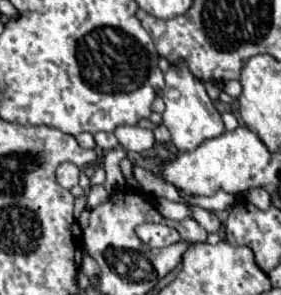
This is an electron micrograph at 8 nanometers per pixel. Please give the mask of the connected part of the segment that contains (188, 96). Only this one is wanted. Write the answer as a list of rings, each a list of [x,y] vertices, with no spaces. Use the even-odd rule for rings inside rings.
[[[178,60],[168,68],[168,72],[166,72],[166,88],[164,88],[162,98],[164,98],[164,104],[166,104],[162,124],[170,130],[172,140],[174,140],[174,144],[176,144],[176,148],[180,152],[194,150],[204,140],[216,138],[216,136],[220,136],[224,132],[224,122],[220,118],[220,112],[216,110],[214,102],[208,98],[202,80],[198,80],[190,72],[186,60]]]

